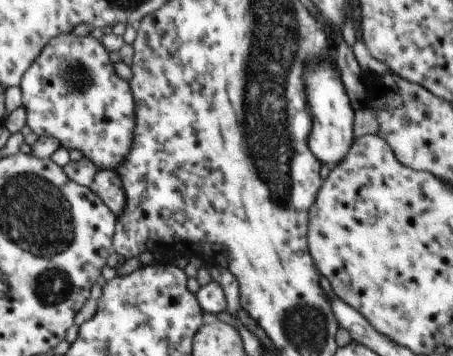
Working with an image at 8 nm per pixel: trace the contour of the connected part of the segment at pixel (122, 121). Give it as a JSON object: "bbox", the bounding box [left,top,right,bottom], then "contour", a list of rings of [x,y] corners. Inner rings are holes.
{"bbox":[20,34,135,170],"contour":[[[64,34],[55,37],[33,61],[20,82],[22,107],[27,111],[26,131],[55,137],[67,150],[78,149],[100,170],[118,168],[130,153],[134,141],[135,103],[127,81],[115,74],[114,65],[100,41],[91,37]]]}

